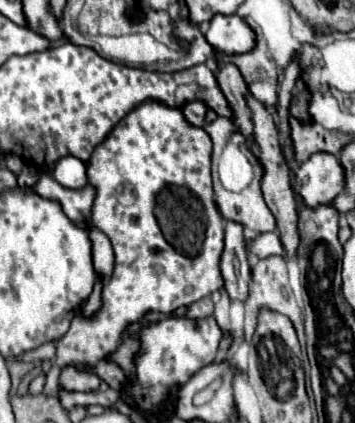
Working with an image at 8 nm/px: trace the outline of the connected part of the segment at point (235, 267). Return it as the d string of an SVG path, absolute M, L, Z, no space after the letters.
M229 220L225 226L225 250L221 256L221 272L225 290L231 300L245 300L251 268L247 262L247 242L243 236L243 224Z

